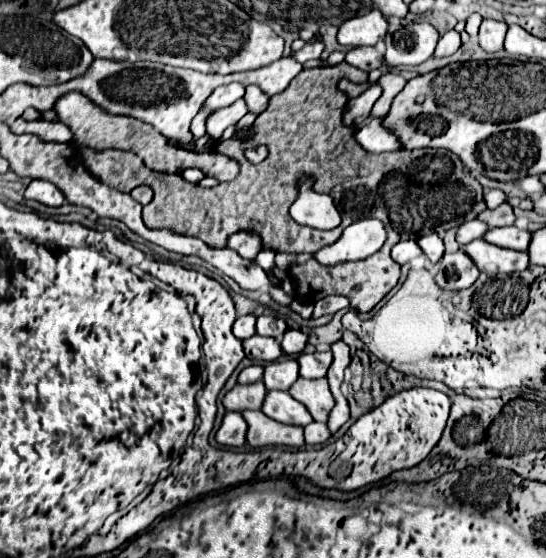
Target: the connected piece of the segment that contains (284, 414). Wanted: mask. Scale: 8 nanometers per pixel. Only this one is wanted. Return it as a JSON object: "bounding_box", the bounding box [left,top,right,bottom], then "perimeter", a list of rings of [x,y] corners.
{"bounding_box":[261,390,313,426],"perimeter":[[[281,390],[267,392],[261,410],[265,416],[269,416],[281,424],[307,426],[313,422],[309,410],[301,402],[297,402],[293,396],[289,396],[289,392],[281,392]]]}

